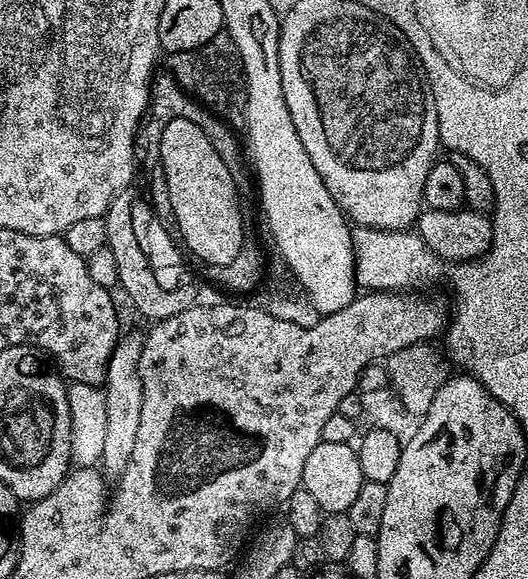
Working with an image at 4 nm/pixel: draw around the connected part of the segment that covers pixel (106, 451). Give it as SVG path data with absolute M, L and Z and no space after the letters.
M138 333L121 334L106 365L104 397L106 403L106 430L102 450L101 468L111 477L121 475L130 460L140 425L140 410L143 405L143 381L139 373L140 353L143 352L145 336Z

